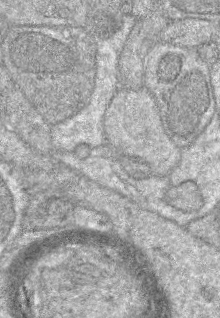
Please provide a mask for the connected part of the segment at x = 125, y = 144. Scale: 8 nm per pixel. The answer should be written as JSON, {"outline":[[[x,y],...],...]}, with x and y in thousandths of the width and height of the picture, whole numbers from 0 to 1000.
{"outline":[[[664,274],[623,283],[541,277],[482,343],[473,368],[473,409],[486,450],[536,484],[627,497],[664,509],[691,550],[768,553],[823,500],[827,469],[809,462],[755,421],[727,368],[723,340],[700,302]]]}

